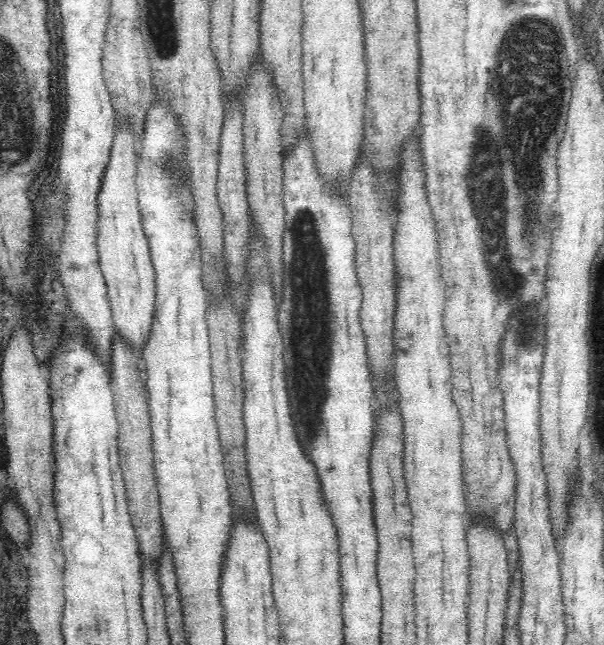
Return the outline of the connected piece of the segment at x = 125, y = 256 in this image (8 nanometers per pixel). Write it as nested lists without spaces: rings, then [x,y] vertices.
[[[115,120],[114,140],[110,150],[110,162],[106,166],[102,186],[98,192],[97,248],[100,269],[106,285],[112,317],[118,336],[142,357],[146,340],[152,334],[155,316],[156,272],[146,233],[142,224],[137,195],[137,153],[135,138],[129,124]]]

